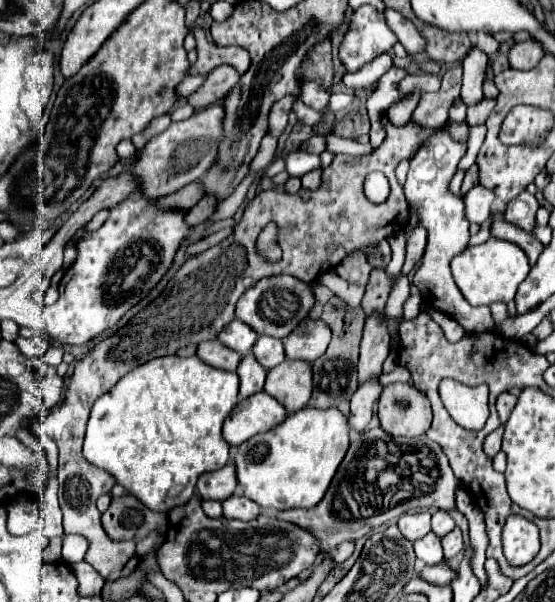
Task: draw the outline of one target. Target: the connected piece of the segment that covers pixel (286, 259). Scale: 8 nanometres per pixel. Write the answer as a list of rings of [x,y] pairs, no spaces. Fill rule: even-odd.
[[[383,118],[383,126],[387,128],[387,138],[373,154],[361,158],[337,154],[333,164],[323,172],[323,186],[313,190],[307,200],[303,200],[301,192],[287,194],[267,190],[257,194],[253,202],[247,204],[243,218],[233,228],[231,236],[227,236],[221,244],[197,256],[191,256],[169,278],[159,298],[139,310],[123,328],[119,328],[111,338],[101,340],[87,356],[83,356],[75,364],[71,382],[65,390],[65,400],[57,410],[49,412],[43,422],[43,432],[59,448],[57,480],[65,532],[81,534],[87,538],[89,550],[85,554],[85,562],[89,562],[105,580],[121,578],[123,570],[125,574],[131,574],[137,568],[139,558],[135,554],[135,542],[113,542],[105,534],[99,520],[101,514],[95,508],[97,498],[111,492],[111,488],[115,486],[115,478],[109,472],[89,464],[81,454],[85,426],[93,402],[109,392],[127,372],[131,372],[141,362],[175,354],[179,348],[189,344],[215,340],[217,334],[235,318],[235,302],[261,278],[291,274],[311,284],[317,274],[331,270],[355,250],[369,248],[369,252],[377,256],[375,244],[401,228],[401,220],[409,220],[409,204],[405,200],[403,188],[395,178],[395,168],[403,158],[413,158],[421,142],[425,142],[425,138],[433,134],[433,130],[425,130],[413,122],[403,128],[395,128],[387,122],[387,118]],[[373,170],[381,170],[391,184],[391,196],[383,206],[371,204],[363,194],[363,180]],[[269,222],[277,224],[277,244],[283,248],[281,262],[269,262],[257,250],[257,236]]]

